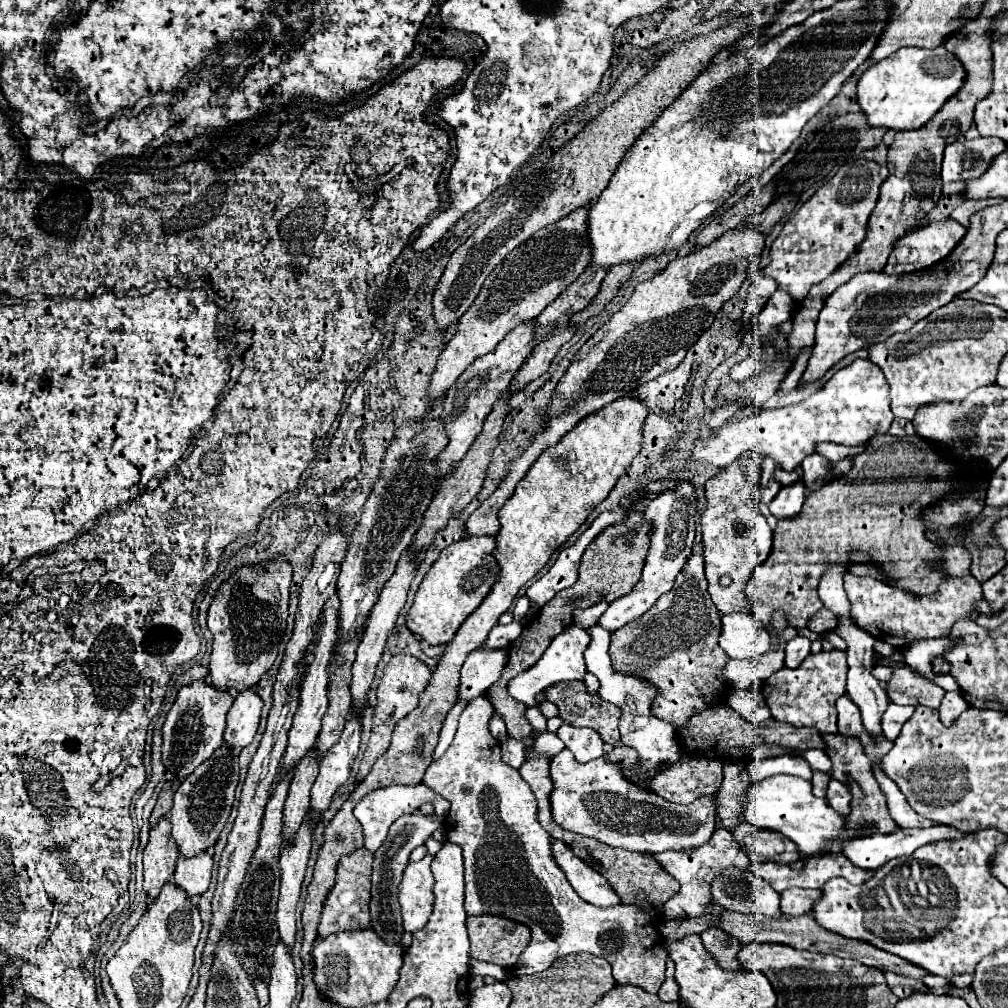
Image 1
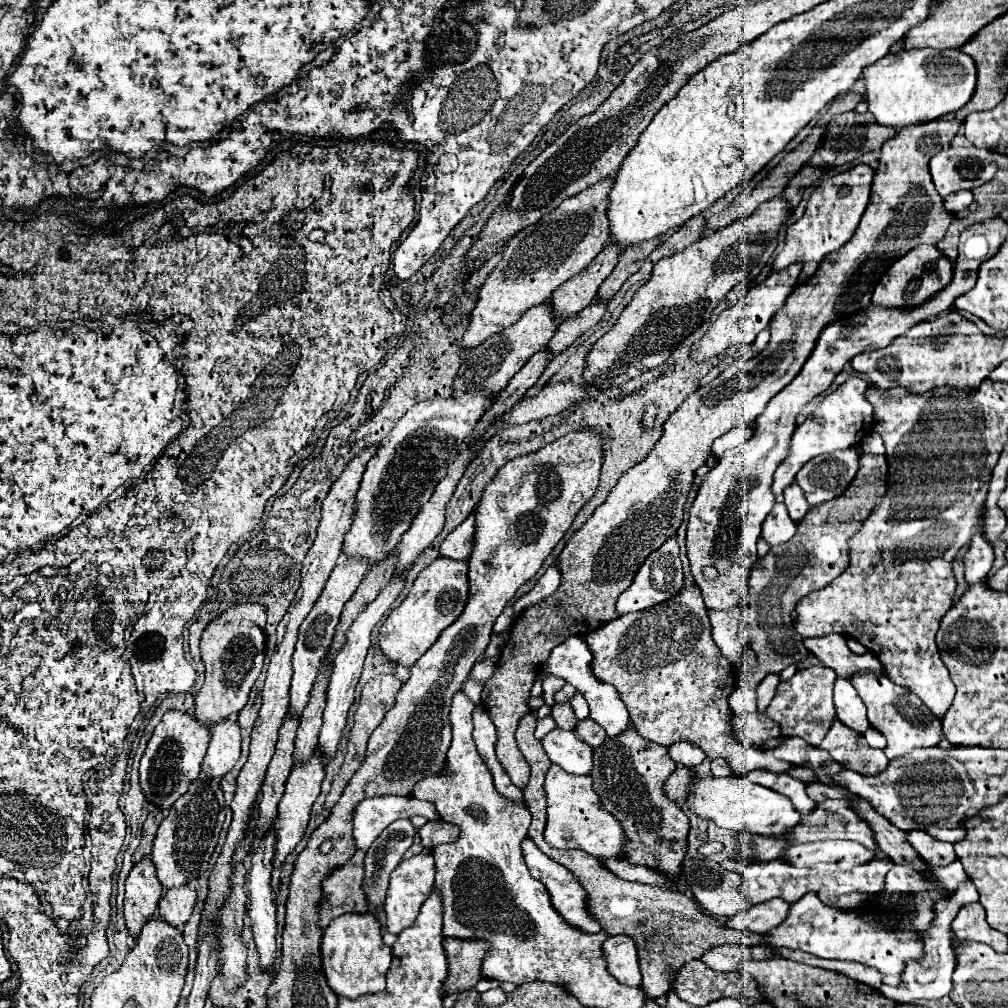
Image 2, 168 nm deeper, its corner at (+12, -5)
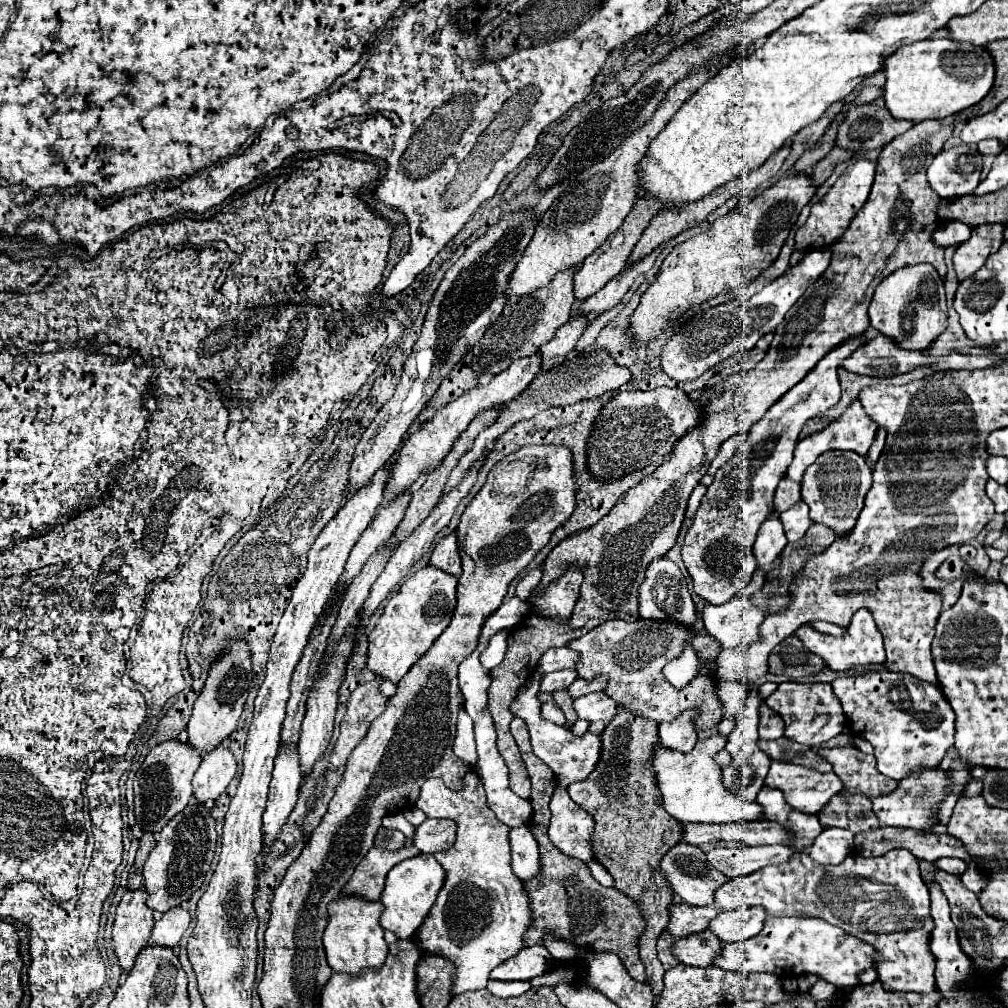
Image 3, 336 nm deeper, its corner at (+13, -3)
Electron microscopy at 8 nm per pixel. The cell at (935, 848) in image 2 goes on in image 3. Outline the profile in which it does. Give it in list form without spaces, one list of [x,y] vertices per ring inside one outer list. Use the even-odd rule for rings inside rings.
[[[939,859],[935,861],[935,865],[947,873],[953,873],[953,875],[963,875],[967,871],[967,863],[961,861],[961,859]]]

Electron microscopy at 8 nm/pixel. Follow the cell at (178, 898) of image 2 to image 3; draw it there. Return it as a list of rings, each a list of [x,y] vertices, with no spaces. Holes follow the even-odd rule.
[[[175,907],[163,915],[159,915],[153,933],[151,933],[151,941],[157,947],[169,947],[175,949],[179,947],[179,941],[185,933],[185,929],[189,927],[191,917],[183,907]]]

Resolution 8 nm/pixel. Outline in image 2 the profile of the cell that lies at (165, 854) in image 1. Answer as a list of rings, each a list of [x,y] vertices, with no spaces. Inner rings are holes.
[[[146,855],[138,861],[128,879],[124,895],[124,917],[130,935],[138,935],[142,925],[156,915],[158,899],[162,897],[162,887],[156,879],[156,867],[152,867],[152,857]]]

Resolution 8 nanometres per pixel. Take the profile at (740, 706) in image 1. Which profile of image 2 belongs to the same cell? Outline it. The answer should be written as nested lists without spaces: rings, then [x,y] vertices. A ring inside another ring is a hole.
[[[760,713],[732,715],[732,725],[738,731],[740,743],[746,747],[780,735],[780,727],[774,721],[766,719],[766,715],[760,715]]]

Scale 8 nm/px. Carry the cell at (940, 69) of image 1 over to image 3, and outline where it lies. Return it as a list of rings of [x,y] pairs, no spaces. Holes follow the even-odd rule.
[[[929,39],[905,45],[899,53],[887,57],[885,103],[891,115],[917,123],[925,119],[943,119],[977,105],[993,87],[995,63],[987,47],[977,47],[973,53],[965,53],[961,47],[975,45],[957,43],[953,39]]]

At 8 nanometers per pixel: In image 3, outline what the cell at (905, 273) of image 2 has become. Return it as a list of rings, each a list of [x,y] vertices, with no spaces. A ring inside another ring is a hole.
[[[911,265],[891,273],[877,289],[869,305],[869,321],[879,333],[901,349],[927,351],[947,329],[947,307],[943,279],[931,265]]]

